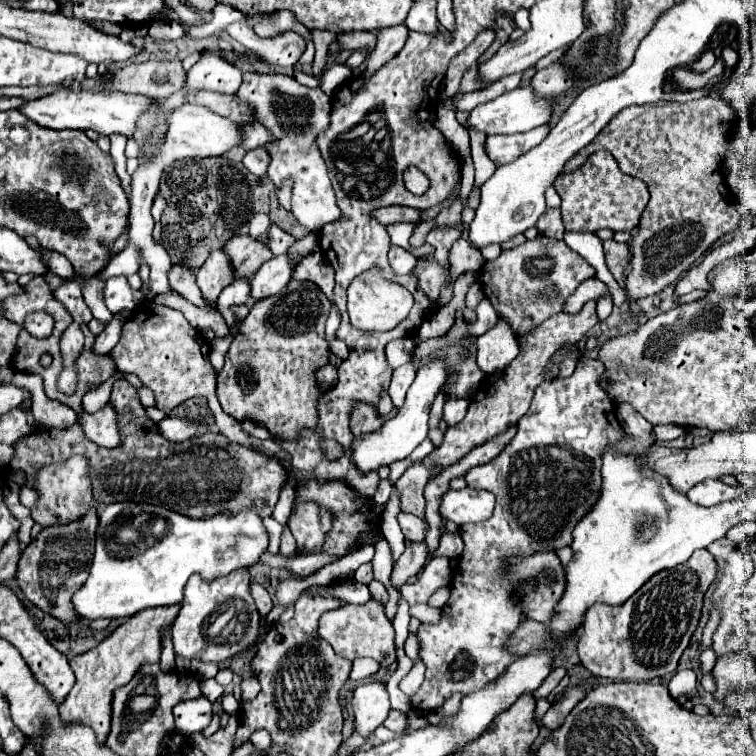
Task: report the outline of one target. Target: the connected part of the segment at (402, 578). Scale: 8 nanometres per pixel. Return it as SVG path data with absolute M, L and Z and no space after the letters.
M410 542L394 566L394 572L392 572L394 588L402 586L406 582L406 578L416 576L424 568L426 560L428 560L426 542Z

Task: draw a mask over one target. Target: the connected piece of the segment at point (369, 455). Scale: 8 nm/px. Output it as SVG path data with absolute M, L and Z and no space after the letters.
M442 360L422 366L416 374L416 380L412 382L410 390L408 390L406 404L400 408L400 412L394 418L386 420L382 424L382 428L354 438L350 450L352 450L352 462L360 470L360 474L368 474L368 472L374 472L382 466L390 466L398 460L404 460L426 438L428 412L430 412L430 406L432 406L436 394L440 392L442 384L444 384L444 362Z

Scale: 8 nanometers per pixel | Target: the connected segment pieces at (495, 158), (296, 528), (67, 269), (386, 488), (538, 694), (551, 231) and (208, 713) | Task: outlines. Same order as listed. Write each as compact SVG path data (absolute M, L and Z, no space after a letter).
M538 126L530 132L522 132L522 134L502 134L502 136L488 136L486 138L486 154L488 158L496 164L510 164L512 160L516 160L518 156L522 156L524 152L528 152L530 148L534 148L536 144L540 144L550 132L550 126Z
M314 502L292 504L288 526L292 530L292 536L296 538L296 546L300 552L304 554L322 552L324 536L328 534L330 524L332 524L332 514L326 508Z
M52 252L52 256L48 254L48 264L52 266L52 272L58 274L60 278L74 278L74 268L68 262L68 258L64 258L62 254L58 254L58 252Z
M382 480L380 486L378 486L378 490L376 490L376 494L374 494L374 502L380 504L380 506L384 506L388 502L388 498L390 498L390 490L392 490L390 482L388 480Z
M556 668L556 672L554 674L550 674L546 680L544 680L544 684L532 694L534 696L534 700L540 700L540 698L546 698L558 684L560 684L560 680L566 676L566 670L564 668Z
M548 208L548 210L538 218L536 230L538 230L542 236L562 240L562 236L564 236L564 224L562 224L562 218L560 218L560 210L558 210L558 208Z
M204 696L198 700L180 702L174 708L174 718L176 718L178 732L182 732L182 734L202 732L212 720L212 704Z

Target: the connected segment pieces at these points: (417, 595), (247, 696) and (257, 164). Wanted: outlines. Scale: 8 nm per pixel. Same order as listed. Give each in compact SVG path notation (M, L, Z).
M432 558L416 582L402 586L402 596L408 604L426 604L437 589L448 587L452 581L452 570L448 558Z
M252 676L247 679L244 679L241 682L241 690L242 690L242 702L244 700L252 700L254 699L261 690L260 684L256 677Z
M266 148L250 150L250 152L246 152L246 156L244 156L244 166L256 176L264 176L264 174L266 174L268 162L270 162L270 154L268 154Z

